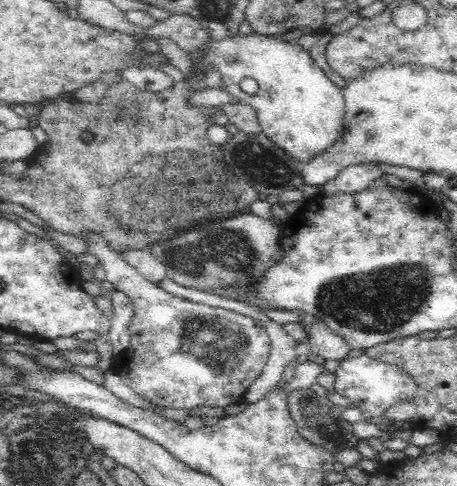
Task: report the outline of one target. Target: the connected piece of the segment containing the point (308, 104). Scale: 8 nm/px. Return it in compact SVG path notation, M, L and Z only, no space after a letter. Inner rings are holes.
M252 30L252 34L240 36L234 34L230 38L208 40L200 52L200 64L209 72L220 72L224 92L236 99L238 103L250 104L256 110L256 118L263 132L272 142L283 148L292 158L302 163L312 160L316 154L322 154L328 146L332 146L342 130L344 116L344 98L340 87L337 87L310 57L308 50L298 46L296 40L284 42L279 37L264 35ZM253 78L258 83L258 91L253 95L240 89L240 82Z

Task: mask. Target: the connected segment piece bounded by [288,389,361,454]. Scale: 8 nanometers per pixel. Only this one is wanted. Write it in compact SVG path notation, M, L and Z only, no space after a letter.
M300 389L289 394L288 405L290 405L288 411L296 422L299 433L312 444L324 447L324 450L332 454L344 449L357 448L358 441L361 439L353 433L353 424L342 418L344 409L336 406L326 397L316 396L312 389Z

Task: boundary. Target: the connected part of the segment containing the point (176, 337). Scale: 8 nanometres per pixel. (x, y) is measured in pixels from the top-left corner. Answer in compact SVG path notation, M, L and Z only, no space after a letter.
M92 235L91 237L84 239L83 242L88 248L89 253L98 259L102 269L106 272L106 281L112 283L115 290L124 292L126 297L129 298L130 303L134 305L134 316L130 321L130 347L128 350L115 357L115 364L113 367L113 372L118 374L122 382L124 382L126 386L129 386L141 398L151 401L152 405L156 405L156 407L163 407L164 409L180 409L190 412L190 410L196 409L197 407L218 407L226 409L231 405L241 403L243 396L248 392L248 387L252 386L252 383L256 380L256 378L258 378L259 374L262 372L262 368L264 368L264 365L268 362L269 352L271 351L270 336L268 335L268 331L261 326L261 322L253 319L252 317L237 314L232 310L211 308L204 304L194 303L186 299L172 296L168 294L168 292L162 290L162 288L159 288L157 285L154 285L144 279L142 275L134 269L134 267L126 263L126 260L122 255L110 250L108 245L106 245L106 241L104 241L104 239L100 239L98 235Z

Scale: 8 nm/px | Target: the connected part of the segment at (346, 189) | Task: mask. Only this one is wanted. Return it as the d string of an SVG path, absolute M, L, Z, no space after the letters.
M360 163L347 166L335 179L320 187L321 195L336 194L338 192L354 194L368 188L372 180L381 178L383 172L377 164Z

